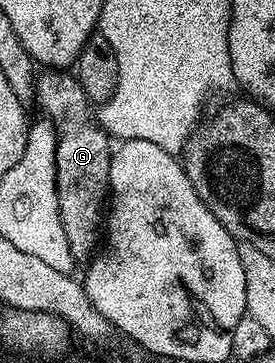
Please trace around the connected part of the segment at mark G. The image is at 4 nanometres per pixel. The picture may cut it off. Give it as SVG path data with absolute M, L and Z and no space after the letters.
M40 73L37 78L37 106L54 122L59 135L55 153L55 183L61 224L65 228L71 254L76 260L90 259L101 242L101 215L111 185L109 168L113 153L112 139L102 126L93 121L92 103L74 73Z

